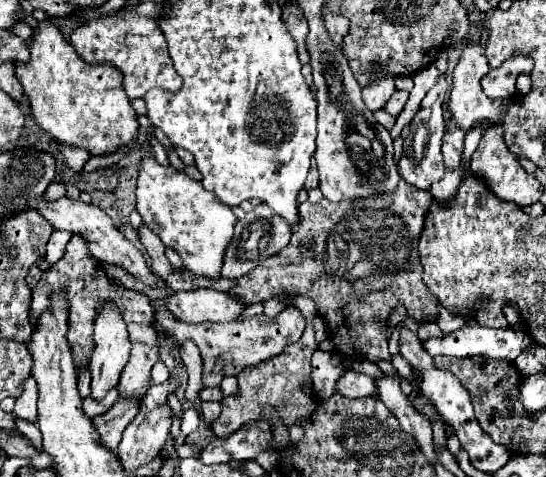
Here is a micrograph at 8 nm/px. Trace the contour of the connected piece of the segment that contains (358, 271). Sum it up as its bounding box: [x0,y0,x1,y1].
[229,181,437,363]

